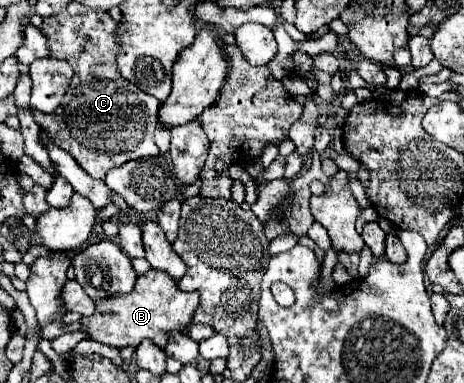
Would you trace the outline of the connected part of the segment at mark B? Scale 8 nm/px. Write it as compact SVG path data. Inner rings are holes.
M149 270L137 278L131 294L119 294L97 302L97 312L89 318L81 318L83 330L97 342L109 344L115 348L139 346L143 340L155 342L159 348L165 348L169 342L169 332L189 334L193 322L195 306L199 304L199 292L183 292L177 288L177 282L159 270Z

